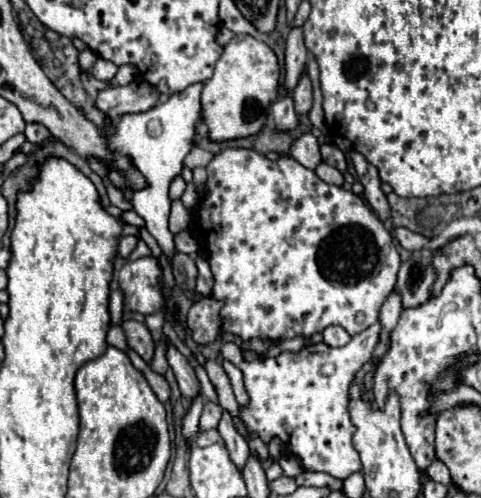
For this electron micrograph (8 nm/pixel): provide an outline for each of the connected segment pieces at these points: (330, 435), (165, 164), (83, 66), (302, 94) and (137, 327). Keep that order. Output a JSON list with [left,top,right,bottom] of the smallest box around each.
[[222,324,380,480],[102,84,202,260],[78,48,98,74],[294,74,312,116],[122,320,156,364]]

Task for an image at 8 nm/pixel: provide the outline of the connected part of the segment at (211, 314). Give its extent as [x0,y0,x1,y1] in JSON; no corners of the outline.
[188,296,222,344]

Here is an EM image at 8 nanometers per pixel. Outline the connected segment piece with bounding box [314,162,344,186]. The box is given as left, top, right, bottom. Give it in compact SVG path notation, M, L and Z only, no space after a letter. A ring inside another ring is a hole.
M320 162L318 166L316 166L316 176L320 176L324 182L328 182L328 184L336 184L336 186L342 186L342 182L344 182L344 176L336 170L336 168L332 168L332 166L328 166L326 162Z

